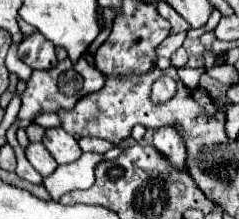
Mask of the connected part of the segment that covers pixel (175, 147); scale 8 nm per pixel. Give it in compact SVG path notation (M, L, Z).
M159 129L153 139L153 147L175 167L185 167L185 145L181 141L181 135L175 129Z

